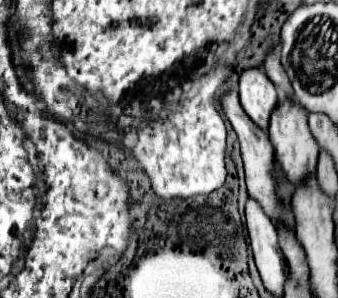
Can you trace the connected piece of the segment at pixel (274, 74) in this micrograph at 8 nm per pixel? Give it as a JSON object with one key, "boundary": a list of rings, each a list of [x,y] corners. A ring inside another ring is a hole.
{"boundary":[[[275,50],[265,56],[263,68],[265,68],[269,80],[275,84],[279,98],[287,98],[287,96],[293,98],[293,94],[291,94],[291,82],[289,82],[289,78],[287,78],[287,74],[285,74],[281,62],[279,62],[279,54],[277,54]]]}

